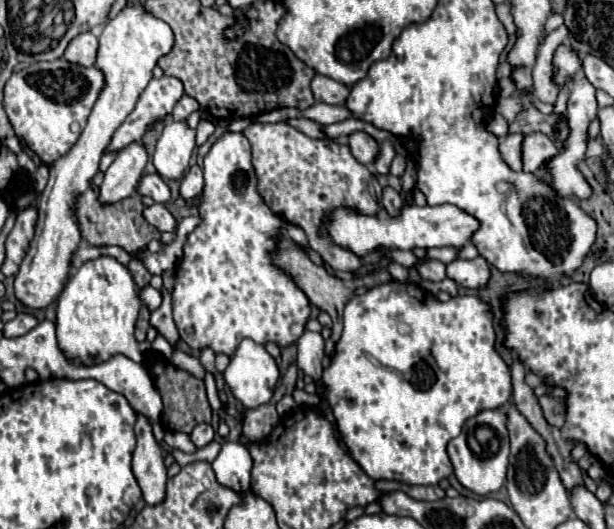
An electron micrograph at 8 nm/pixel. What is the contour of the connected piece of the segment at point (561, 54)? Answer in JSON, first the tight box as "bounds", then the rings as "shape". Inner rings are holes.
{"bounds":[553,44,581,86],"shape":[[[561,44],[555,52],[555,58],[553,58],[553,68],[555,68],[555,82],[559,86],[563,86],[563,82],[569,78],[569,76],[575,76],[579,70],[581,70],[581,60],[577,56],[577,52],[573,52],[573,48]]]}

